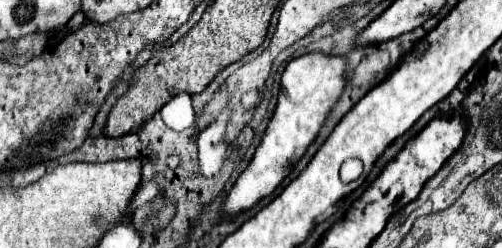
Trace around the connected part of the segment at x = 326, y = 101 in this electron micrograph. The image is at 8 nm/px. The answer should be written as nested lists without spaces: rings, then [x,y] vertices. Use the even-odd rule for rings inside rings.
[[[307,53],[293,59],[281,77],[281,91],[275,115],[255,151],[253,161],[241,173],[235,187],[231,189],[227,201],[223,203],[225,215],[241,213],[253,207],[259,199],[273,193],[273,189],[289,175],[293,165],[305,155],[309,145],[319,135],[327,115],[339,101],[347,83],[347,59],[341,55],[327,53]]]

